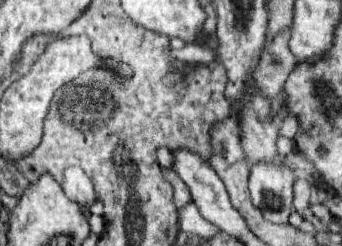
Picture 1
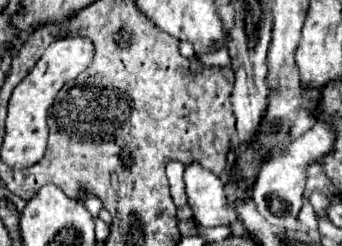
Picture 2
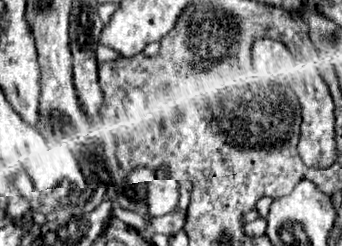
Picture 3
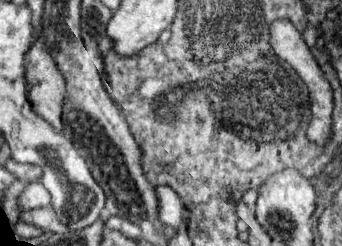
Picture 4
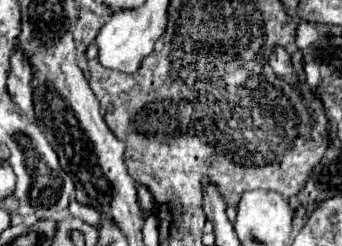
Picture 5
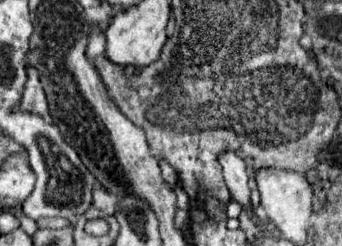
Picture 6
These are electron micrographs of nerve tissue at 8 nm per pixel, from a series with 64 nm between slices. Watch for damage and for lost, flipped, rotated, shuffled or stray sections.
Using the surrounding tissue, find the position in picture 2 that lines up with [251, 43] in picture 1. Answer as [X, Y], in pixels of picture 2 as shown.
[260, 50]

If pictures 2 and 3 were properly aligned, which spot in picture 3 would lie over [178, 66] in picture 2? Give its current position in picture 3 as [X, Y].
[156, 65]

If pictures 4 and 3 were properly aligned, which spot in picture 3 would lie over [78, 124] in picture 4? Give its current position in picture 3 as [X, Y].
[52, 119]

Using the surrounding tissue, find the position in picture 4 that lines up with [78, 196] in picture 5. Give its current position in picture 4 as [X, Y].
[109, 206]

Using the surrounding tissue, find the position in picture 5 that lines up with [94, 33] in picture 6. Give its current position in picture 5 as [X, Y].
[83, 38]

